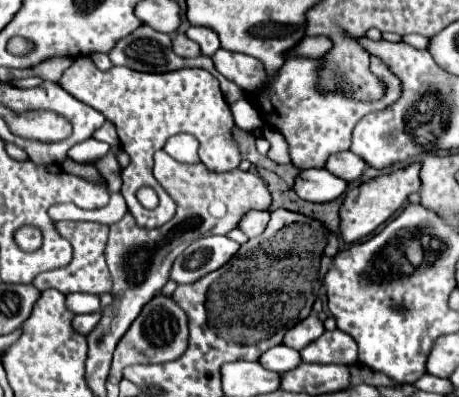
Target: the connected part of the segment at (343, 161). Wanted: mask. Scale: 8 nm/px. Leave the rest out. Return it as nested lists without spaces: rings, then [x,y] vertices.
[[[343,151],[343,153],[337,153],[337,155],[331,155],[325,169],[329,169],[331,173],[335,173],[337,177],[343,177],[345,181],[355,181],[363,175],[367,163],[351,153],[351,151]]]

